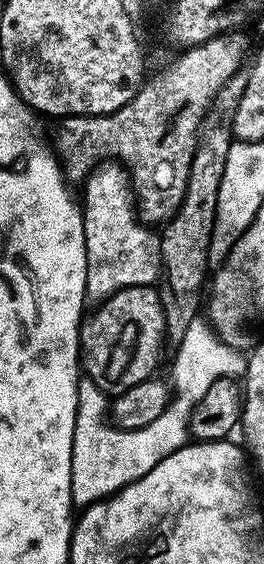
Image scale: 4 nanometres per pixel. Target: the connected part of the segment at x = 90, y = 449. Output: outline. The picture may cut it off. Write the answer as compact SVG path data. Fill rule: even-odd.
M197 318L190 322L186 334L182 334L182 342L175 345L176 357L172 360L172 380L171 387L174 395L169 399L166 410L150 422L150 426L142 426L134 430L124 430L106 422L106 417L110 412L110 400L106 393L90 379L81 379L78 386L78 410L76 411L76 421L74 422L74 442L72 443L72 465L70 466L70 494L72 503L77 509L83 510L89 504L95 504L98 500L104 500L107 496L113 496L115 492L121 492L127 484L132 484L138 478L142 478L162 458L174 454L174 450L183 448L189 443L188 423L192 417L193 410L202 402L202 394L214 386L222 378L240 378L246 371L246 356L241 349L230 346L226 341L217 336L207 319Z

